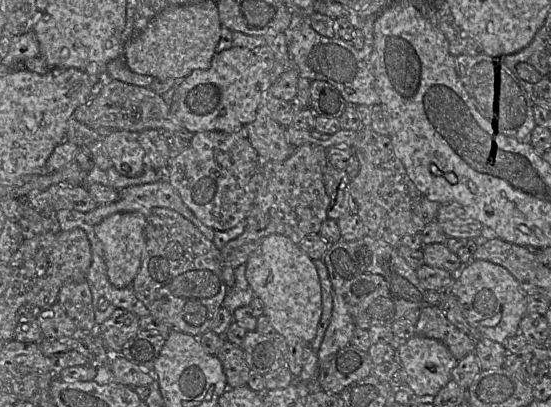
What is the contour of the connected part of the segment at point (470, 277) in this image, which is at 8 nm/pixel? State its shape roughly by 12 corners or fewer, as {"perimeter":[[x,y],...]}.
{"perimeter":[[472,260],[453,295],[482,337],[520,331],[526,293],[503,266]]}

